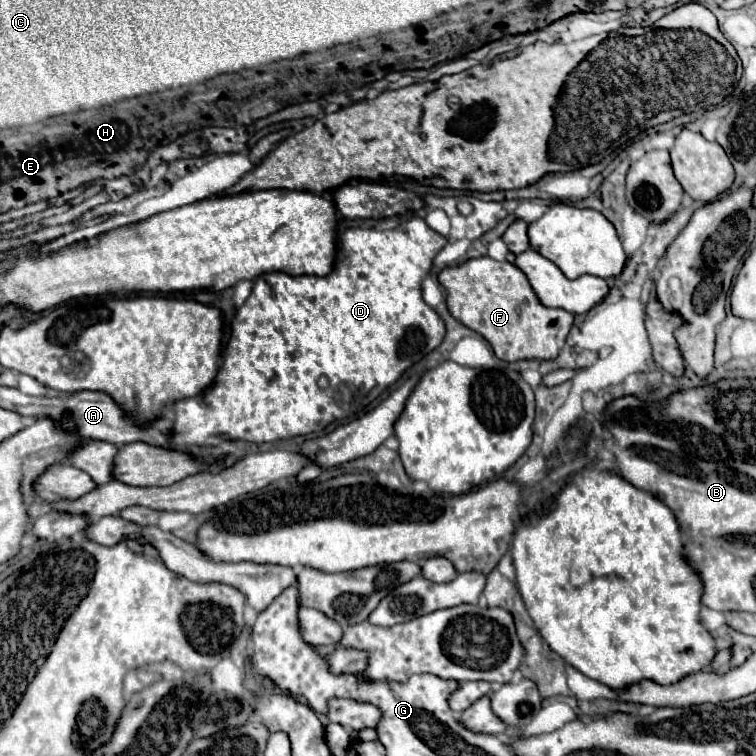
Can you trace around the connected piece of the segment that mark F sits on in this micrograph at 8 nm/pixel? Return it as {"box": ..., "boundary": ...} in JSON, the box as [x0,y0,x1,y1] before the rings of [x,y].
{"box":[439,256,573,362],"boundary":[[[489,256],[471,258],[441,270],[439,284],[447,290],[447,308],[451,316],[479,332],[491,344],[495,356],[505,362],[525,358],[553,360],[573,326],[573,314],[543,306],[529,286],[527,276],[507,260],[497,262]]]}

